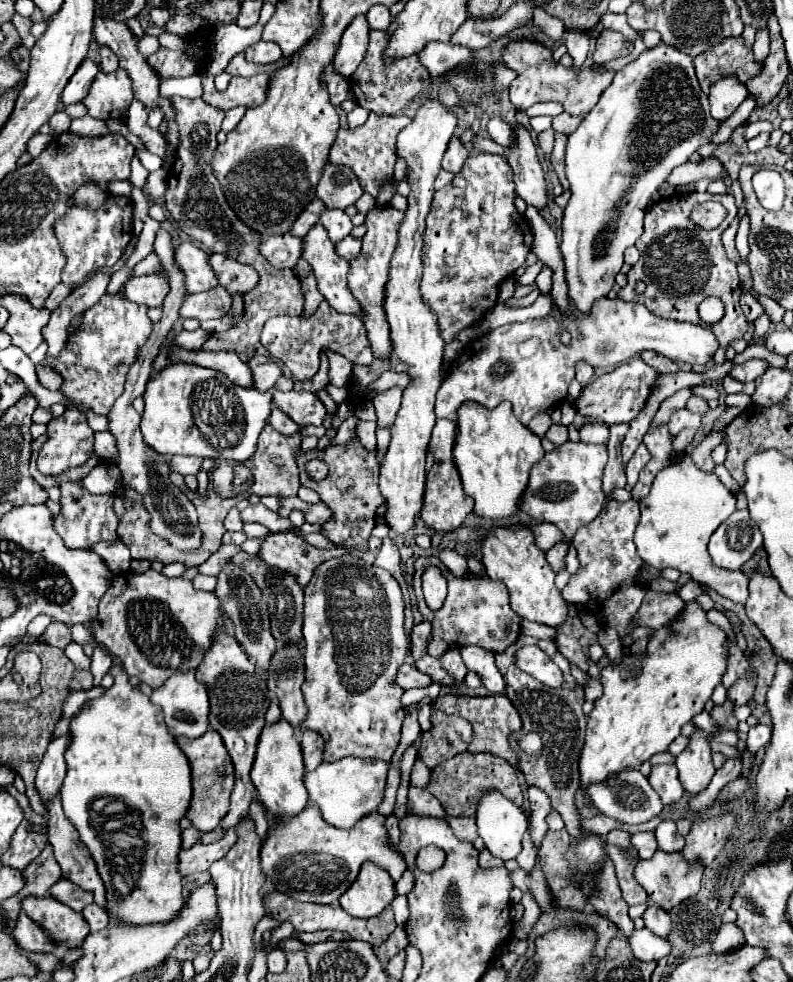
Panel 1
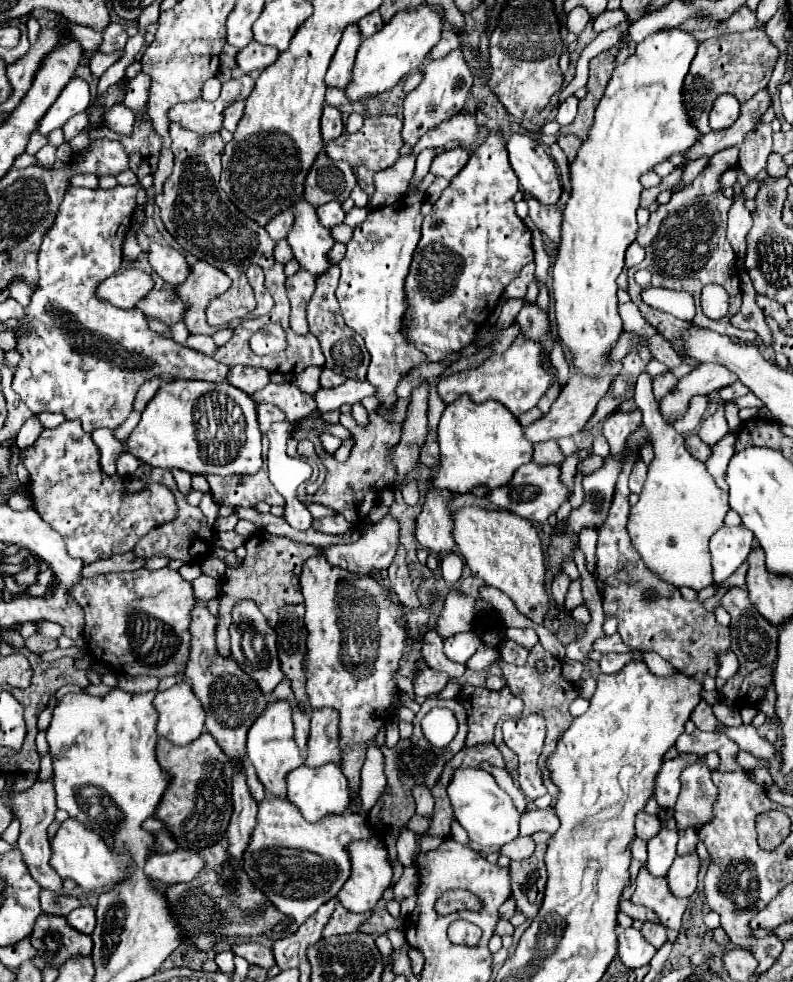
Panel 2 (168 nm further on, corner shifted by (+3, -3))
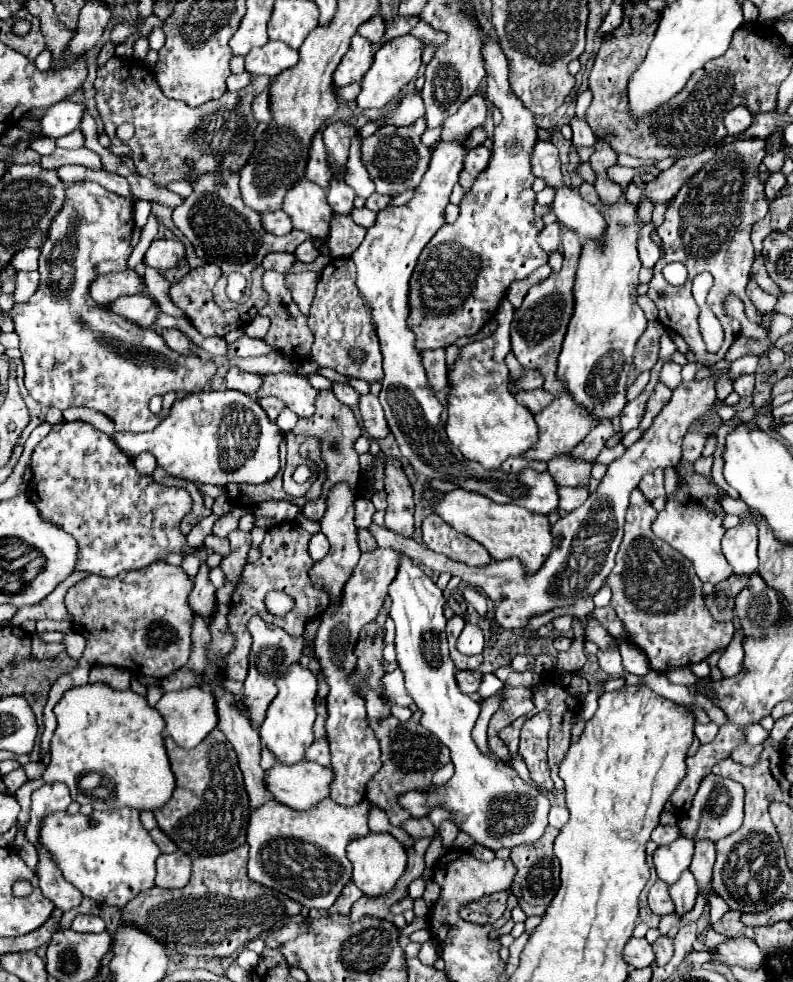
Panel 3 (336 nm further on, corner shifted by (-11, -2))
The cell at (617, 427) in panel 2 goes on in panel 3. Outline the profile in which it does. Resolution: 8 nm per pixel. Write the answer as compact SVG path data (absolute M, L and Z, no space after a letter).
M660 383L646 403L646 411L644 411L644 417L640 421L640 429L646 429L652 425L652 419L662 411L662 407L670 401L670 397L672 397L672 391Z

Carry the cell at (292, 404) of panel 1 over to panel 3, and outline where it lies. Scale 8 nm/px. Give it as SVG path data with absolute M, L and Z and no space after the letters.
M276 373L276 375L264 375L264 385L256 393L258 399L268 395L282 399L298 417L310 417L314 413L314 401L318 389L314 389L302 375Z

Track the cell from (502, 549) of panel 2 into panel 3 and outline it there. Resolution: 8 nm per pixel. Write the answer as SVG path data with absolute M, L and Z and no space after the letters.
M456 489L446 493L438 503L434 503L434 511L458 533L484 545L484 549L492 555L494 561L504 561L512 557L520 559L526 575L534 575L544 565L552 551L552 533L548 517L530 513L524 507L500 505L480 493Z

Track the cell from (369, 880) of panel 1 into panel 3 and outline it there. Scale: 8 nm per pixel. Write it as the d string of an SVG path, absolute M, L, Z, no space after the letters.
M368 833L366 837L358 837L348 845L348 859L354 865L352 881L354 885L368 897L386 895L394 889L396 881L406 871L406 851L402 843L390 833Z

